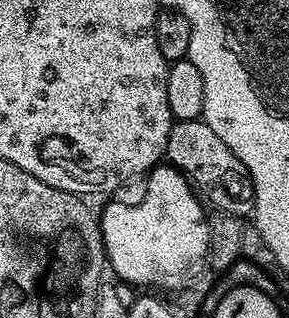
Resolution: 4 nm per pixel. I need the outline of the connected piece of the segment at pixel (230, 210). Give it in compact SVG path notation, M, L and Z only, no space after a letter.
M175 121L168 132L165 157L186 178L188 185L207 207L215 206L226 216L250 216L254 212L254 182L238 157L208 128L204 121Z

